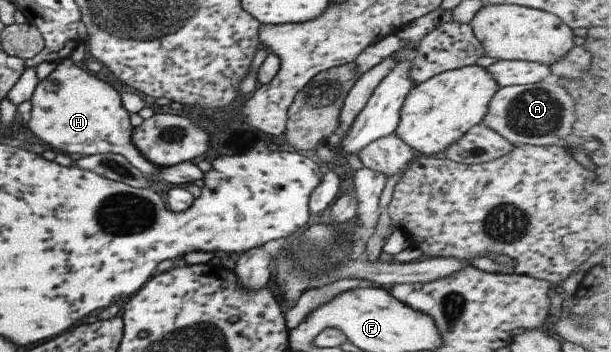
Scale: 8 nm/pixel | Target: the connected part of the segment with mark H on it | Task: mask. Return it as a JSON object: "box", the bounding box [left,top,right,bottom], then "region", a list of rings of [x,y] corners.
{"box":[26,57,158,174],"region":[[[69,57],[56,62],[53,71],[38,80],[30,97],[31,109],[26,126],[42,142],[56,150],[72,154],[120,154],[144,174],[158,173],[158,166],[148,162],[133,143],[129,112],[122,107],[119,92],[102,80],[75,66]]]}

